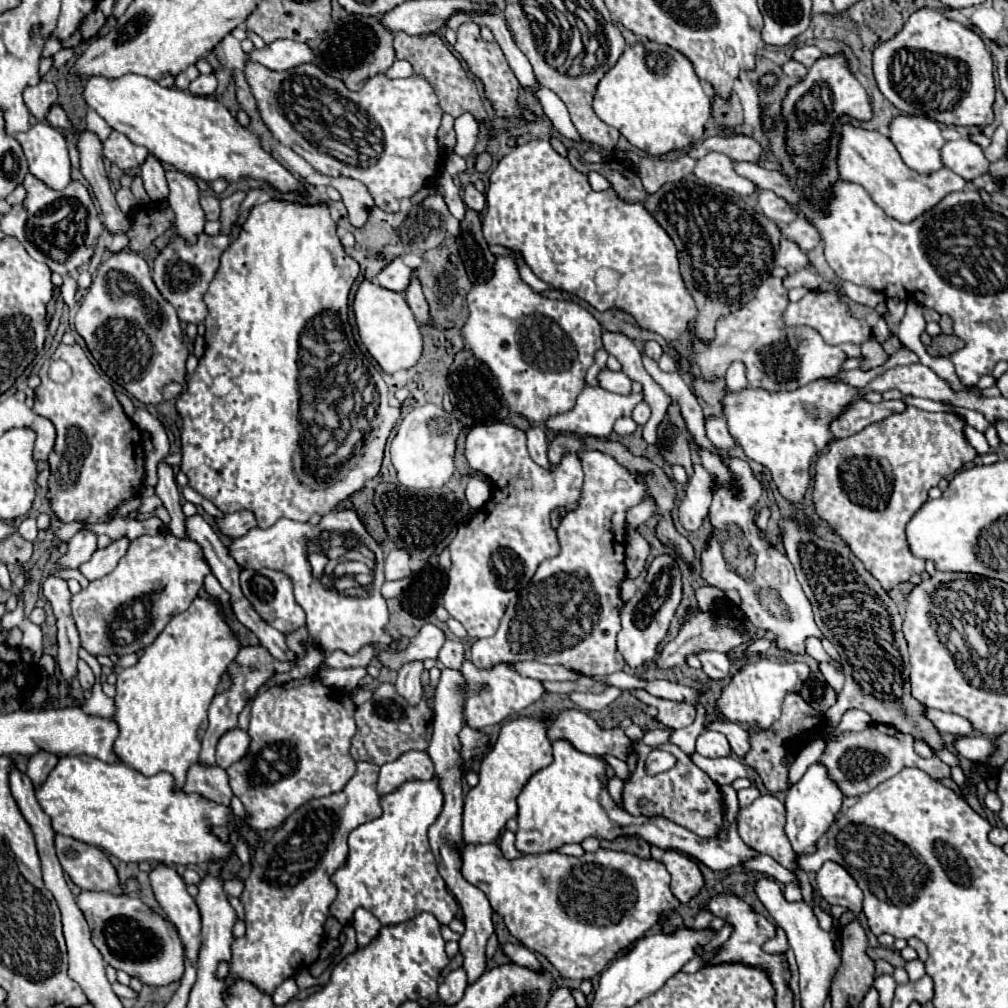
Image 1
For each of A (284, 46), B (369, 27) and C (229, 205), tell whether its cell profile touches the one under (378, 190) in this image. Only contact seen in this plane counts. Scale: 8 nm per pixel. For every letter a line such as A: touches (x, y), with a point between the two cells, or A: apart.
A: touches (277, 71)
B: touches (342, 81)
C: apart

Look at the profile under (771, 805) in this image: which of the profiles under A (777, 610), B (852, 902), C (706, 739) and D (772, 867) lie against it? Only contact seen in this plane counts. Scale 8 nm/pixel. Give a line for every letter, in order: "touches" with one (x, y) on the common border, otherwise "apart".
A: apart
B: touches (813, 885)
C: apart
D: touches (780, 864)

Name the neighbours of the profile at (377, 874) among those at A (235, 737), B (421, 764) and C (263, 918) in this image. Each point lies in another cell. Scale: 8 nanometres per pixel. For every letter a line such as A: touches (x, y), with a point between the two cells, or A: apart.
A: apart
B: touches (405, 782)
C: touches (348, 851)

